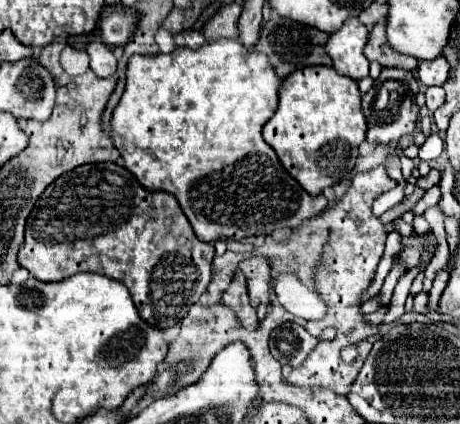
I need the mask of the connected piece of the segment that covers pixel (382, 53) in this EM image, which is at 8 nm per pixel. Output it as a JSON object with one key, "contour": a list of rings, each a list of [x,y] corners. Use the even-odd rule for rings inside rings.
{"contour":[[[384,20],[378,22],[370,36],[368,36],[368,44],[364,48],[364,56],[370,62],[378,62],[382,68],[402,68],[402,70],[414,70],[418,66],[418,60],[412,56],[404,56],[398,54],[396,50],[392,50],[388,46],[388,42],[384,40]]]}

